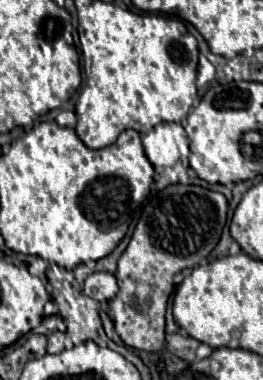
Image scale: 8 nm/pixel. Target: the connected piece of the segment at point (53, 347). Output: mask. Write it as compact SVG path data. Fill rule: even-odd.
M56 331L48 335L48 353L60 353L64 349L64 333Z

